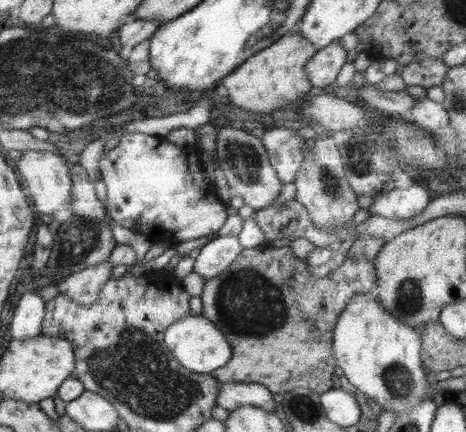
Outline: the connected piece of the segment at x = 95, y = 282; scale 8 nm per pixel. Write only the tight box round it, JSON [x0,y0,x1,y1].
[57,260,112,306]

